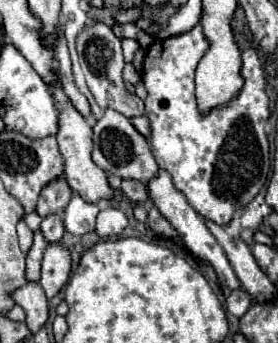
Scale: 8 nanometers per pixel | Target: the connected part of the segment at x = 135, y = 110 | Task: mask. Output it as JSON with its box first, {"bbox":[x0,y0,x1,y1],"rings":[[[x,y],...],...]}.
{"bbox":[77,21,145,119],"rings":[[[97,21],[89,23],[77,39],[77,51],[81,55],[81,69],[85,73],[87,85],[99,107],[113,109],[113,111],[125,115],[127,119],[133,119],[133,117],[139,117],[145,113],[143,101],[135,93],[127,93],[127,87],[123,81],[125,61],[121,55],[121,41],[115,37],[111,27],[107,27],[105,23],[97,23]]]}

